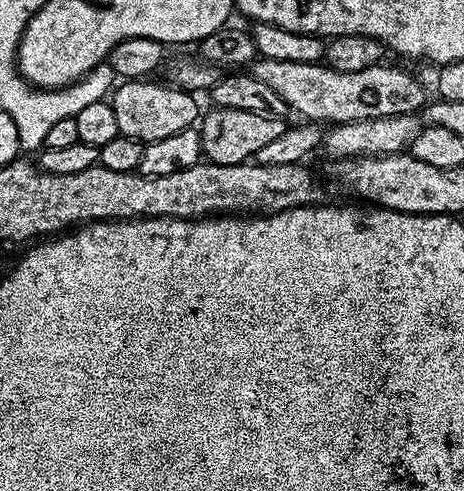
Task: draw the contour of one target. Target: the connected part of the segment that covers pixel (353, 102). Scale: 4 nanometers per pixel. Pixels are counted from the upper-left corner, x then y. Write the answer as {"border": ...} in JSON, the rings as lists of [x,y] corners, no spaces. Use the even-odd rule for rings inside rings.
{"border":[[[258,57],[252,63],[251,72],[263,84],[275,88],[279,96],[289,105],[290,111],[295,115],[302,114],[302,119],[313,124],[340,124],[343,122],[358,122],[359,120],[371,120],[383,116],[395,116],[396,114],[415,114],[426,105],[425,90],[421,82],[413,74],[400,70],[397,66],[385,66],[378,64],[363,68],[362,71],[337,71],[328,64],[321,62],[308,62],[307,64],[295,64],[291,60],[271,60]]]}

